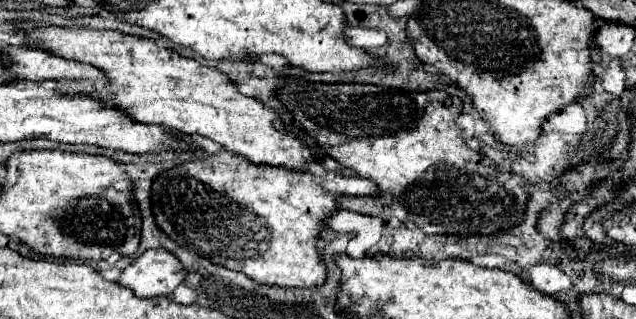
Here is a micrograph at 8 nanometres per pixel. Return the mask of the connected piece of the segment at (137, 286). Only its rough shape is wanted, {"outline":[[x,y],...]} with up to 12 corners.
{"outline":[[147,249],[117,279],[137,297],[171,295],[185,271]]}

